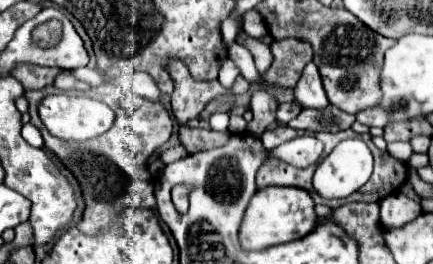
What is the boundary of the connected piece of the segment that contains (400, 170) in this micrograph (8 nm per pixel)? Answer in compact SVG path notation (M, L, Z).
M370 135L366 137L366 143L374 155L374 173L368 183L356 191L356 201L382 201L384 197L396 193L398 187L408 179L408 165L378 149Z

